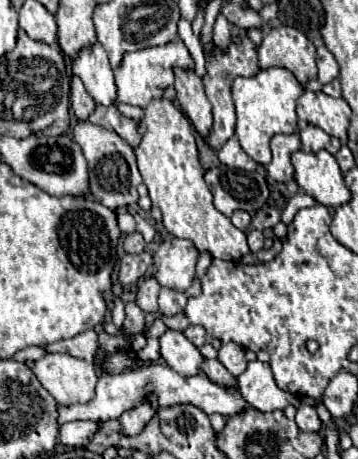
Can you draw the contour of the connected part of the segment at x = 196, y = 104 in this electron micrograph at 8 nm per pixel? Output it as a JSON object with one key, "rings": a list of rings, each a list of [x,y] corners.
{"rings":[[[175,68],[175,76],[177,76],[175,90],[177,90],[177,100],[181,104],[181,110],[191,120],[195,130],[201,136],[207,136],[213,116],[201,78],[195,74],[195,70],[185,70],[185,68]]]}

